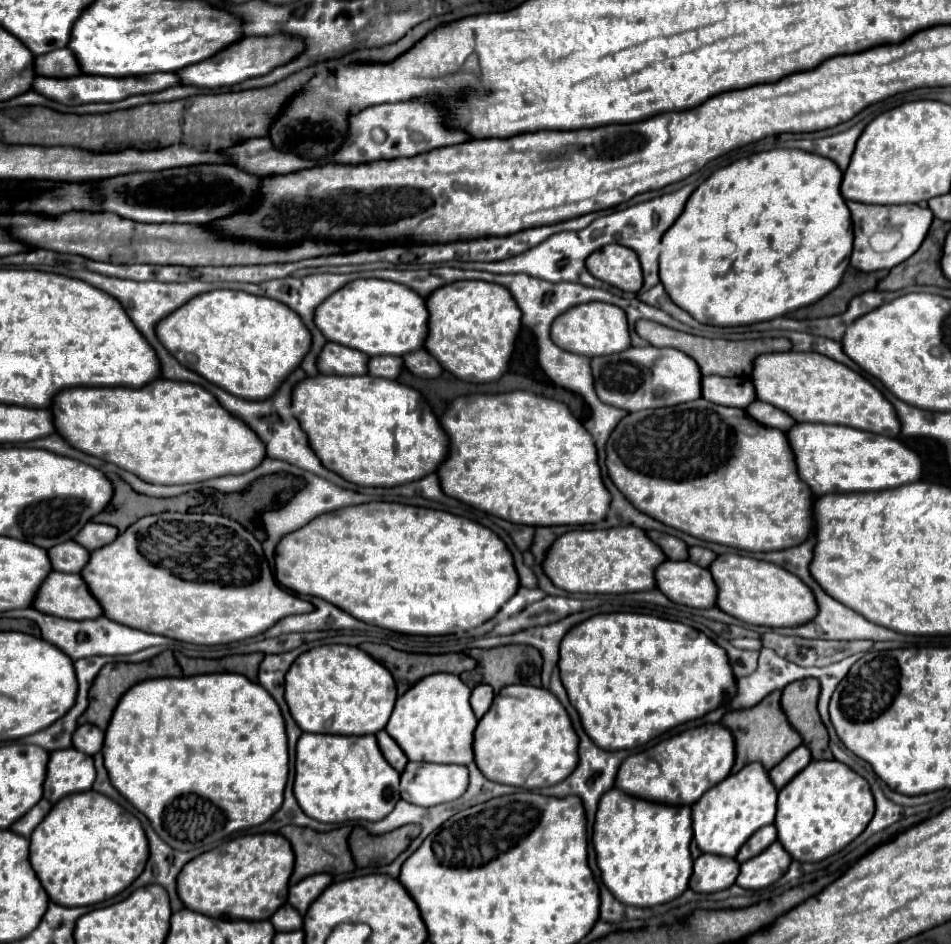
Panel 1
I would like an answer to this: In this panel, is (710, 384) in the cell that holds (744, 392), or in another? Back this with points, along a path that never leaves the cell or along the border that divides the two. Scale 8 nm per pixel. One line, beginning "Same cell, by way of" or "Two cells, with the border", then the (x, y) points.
Same cell, by way of (747, 394), (730, 399)

